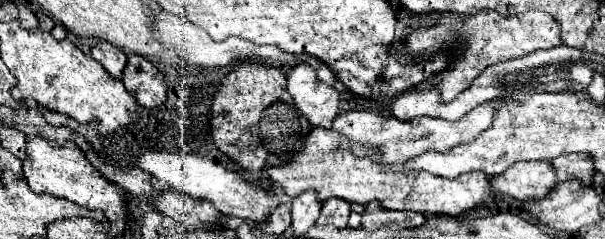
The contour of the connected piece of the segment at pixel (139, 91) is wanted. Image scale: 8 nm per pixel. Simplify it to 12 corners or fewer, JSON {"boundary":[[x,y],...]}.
{"boundary":[[130,54],[122,76],[144,108],[166,100],[162,72]]}

